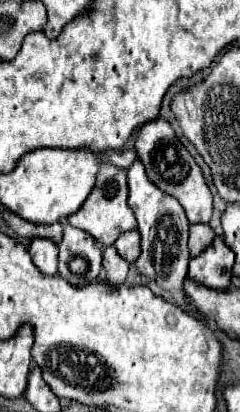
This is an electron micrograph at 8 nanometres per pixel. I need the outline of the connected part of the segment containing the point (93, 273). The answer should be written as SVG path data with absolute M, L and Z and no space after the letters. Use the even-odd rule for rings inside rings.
M64 223L64 239L58 245L60 251L60 265L58 273L72 285L86 285L98 279L102 269L102 249L98 247L96 239L86 235L86 231L80 231L68 223ZM74 257L82 257L88 267L84 275L76 275L70 271L70 261Z

